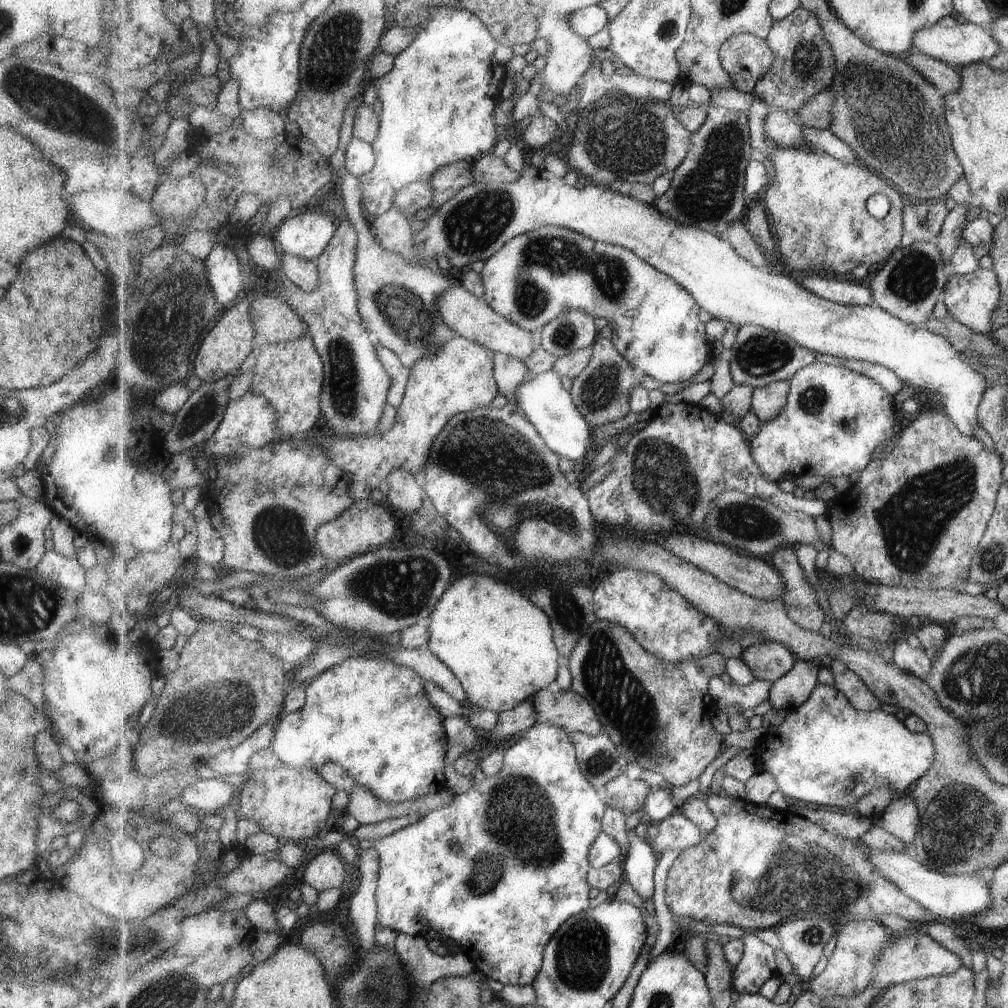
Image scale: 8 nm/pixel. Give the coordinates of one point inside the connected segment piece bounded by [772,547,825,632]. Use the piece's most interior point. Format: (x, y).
(801, 603)

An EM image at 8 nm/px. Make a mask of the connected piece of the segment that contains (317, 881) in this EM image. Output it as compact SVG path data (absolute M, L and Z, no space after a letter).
M325 848L307 864L304 880L317 892L340 889L347 876L347 862L332 848Z

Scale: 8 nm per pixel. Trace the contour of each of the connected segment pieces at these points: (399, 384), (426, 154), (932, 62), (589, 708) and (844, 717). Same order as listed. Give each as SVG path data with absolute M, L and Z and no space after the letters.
M376 340L378 357L382 360L383 366L392 378L391 388L388 392L389 404L398 407L406 395L406 388L410 382L411 370L402 363L398 354L395 354L389 347Z
M449 7L432 9L432 16L418 26L417 32L411 46L396 57L393 70L373 80L382 102L379 136L393 136L381 140L381 154L375 168L389 172L371 172L371 176L361 176L365 188L365 208L373 216L385 214L391 208L397 190L413 182L427 182L441 167L481 158L493 151L498 140L494 110L500 98L502 82L507 78L507 70L505 64L496 59L499 45L496 36L475 13Z
M913 50L911 64L929 79L943 94L951 94L960 89L962 76L960 72L942 60Z
M543 689L531 699L537 721L565 729L568 733L581 731L595 736L603 732L602 722L590 701L579 693L559 690L550 692Z
M818 683L807 702L789 711L780 726L769 727L768 730L767 740L760 747L763 753L766 749L769 753L763 770L775 775L785 796L809 804L829 806L832 810L856 810L864 796L883 787L891 786L897 790L897 796L903 795L926 775L936 761L935 741L928 732L913 732L907 728L905 721L881 709L859 710L837 687L823 683Z

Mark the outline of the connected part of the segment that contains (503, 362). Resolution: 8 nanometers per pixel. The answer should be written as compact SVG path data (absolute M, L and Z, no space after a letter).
M500 352L495 353L494 375L501 394L514 405L517 405L517 388L522 387L522 384L537 376L523 360Z

